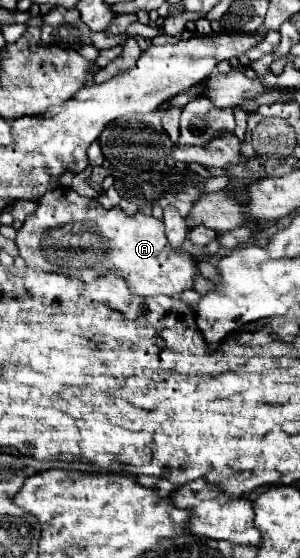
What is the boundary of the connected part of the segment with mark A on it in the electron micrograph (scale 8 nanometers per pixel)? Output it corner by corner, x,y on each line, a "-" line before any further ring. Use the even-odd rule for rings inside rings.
59,186
55,190
49,190
37,204
35,214
27,216
23,226
17,232
17,248
19,256
25,258
27,266
45,270
45,272
57,272
65,276
75,276
83,282
91,282
103,274
117,274
129,282
129,288
137,296
171,296
179,298
185,290
193,288
193,280
199,274
199,262
187,254
183,248
173,248
165,236
163,222
145,216
141,212
127,216
119,206
113,206
105,210
97,200
93,198
83,198
79,196
73,188

